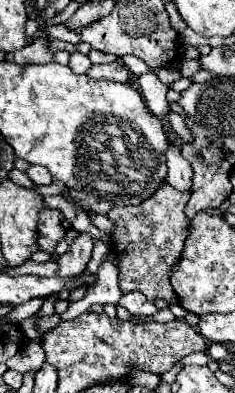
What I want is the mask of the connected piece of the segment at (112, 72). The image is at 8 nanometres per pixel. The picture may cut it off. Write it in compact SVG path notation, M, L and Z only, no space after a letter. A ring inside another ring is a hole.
M104 63L104 65L92 65L88 69L88 77L92 79L106 79L106 81L116 81L116 83L126 83L128 81L128 69L120 63Z

